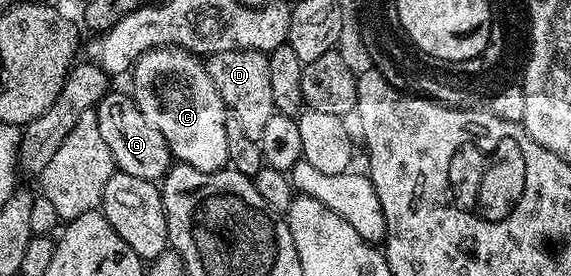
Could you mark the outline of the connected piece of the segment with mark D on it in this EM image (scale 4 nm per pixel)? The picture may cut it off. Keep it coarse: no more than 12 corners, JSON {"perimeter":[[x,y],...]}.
{"perimeter":[[211,53],[206,71],[232,119],[257,142],[276,111],[270,58]]}

